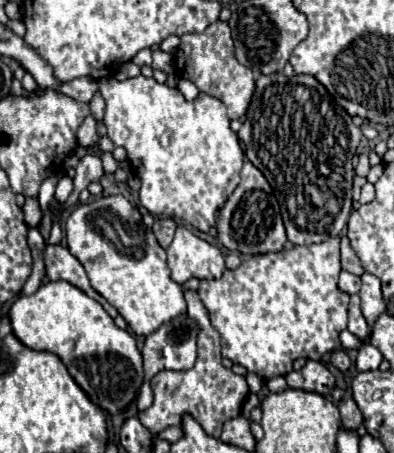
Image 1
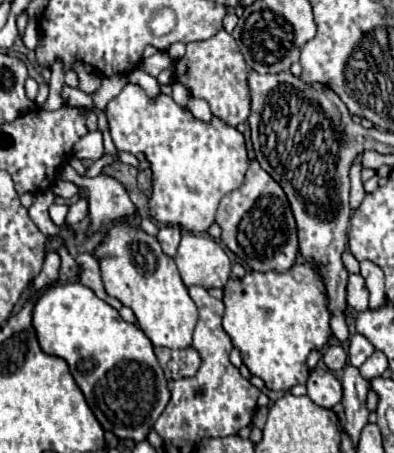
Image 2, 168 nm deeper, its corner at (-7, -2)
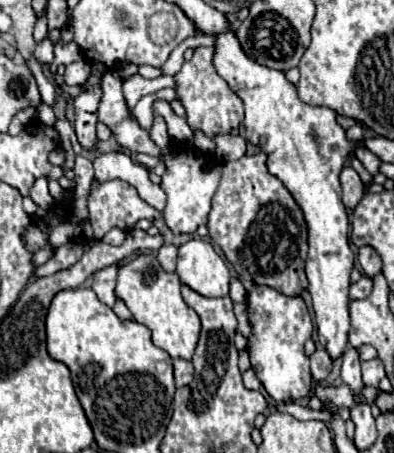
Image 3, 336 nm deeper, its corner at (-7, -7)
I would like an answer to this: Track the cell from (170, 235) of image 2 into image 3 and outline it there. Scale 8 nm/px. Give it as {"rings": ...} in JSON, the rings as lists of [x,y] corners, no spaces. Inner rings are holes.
{"rings":[[[163,245],[163,247],[159,249],[157,261],[161,263],[161,267],[163,267],[167,273],[173,273],[173,271],[175,271],[175,261],[177,261],[177,247],[175,247],[175,245]]]}

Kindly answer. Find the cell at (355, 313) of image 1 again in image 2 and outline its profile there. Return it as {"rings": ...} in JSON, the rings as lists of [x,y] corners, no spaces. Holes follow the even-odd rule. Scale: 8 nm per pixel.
{"rings":[[[361,334],[351,336],[351,346],[349,346],[349,364],[351,366],[359,368],[373,352],[375,352],[375,348],[365,336],[361,336]]]}

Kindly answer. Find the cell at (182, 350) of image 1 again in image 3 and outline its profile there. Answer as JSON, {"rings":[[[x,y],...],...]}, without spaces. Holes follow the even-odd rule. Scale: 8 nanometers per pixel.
{"rings":[[[175,359],[174,365],[174,379],[177,387],[185,387],[191,383],[193,379],[193,363],[185,361],[185,359]]]}

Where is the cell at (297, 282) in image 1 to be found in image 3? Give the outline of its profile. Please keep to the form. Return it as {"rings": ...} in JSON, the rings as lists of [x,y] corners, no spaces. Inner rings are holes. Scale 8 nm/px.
{"rings":[[[255,285],[247,297],[251,335],[247,339],[247,349],[251,355],[251,367],[257,379],[263,383],[265,391],[279,403],[289,403],[305,399],[311,395],[313,379],[309,373],[309,357],[303,353],[303,343],[311,337],[313,321],[309,309],[301,297],[285,297],[283,293]]]}

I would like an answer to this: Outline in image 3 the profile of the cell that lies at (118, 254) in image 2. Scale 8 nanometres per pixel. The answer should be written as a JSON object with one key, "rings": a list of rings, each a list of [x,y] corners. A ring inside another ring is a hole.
{"rings":[[[139,255],[133,261],[119,267],[115,293],[131,309],[133,319],[151,329],[153,343],[159,349],[167,351],[173,359],[189,361],[199,341],[201,321],[199,321],[199,315],[183,301],[179,287],[181,287],[181,281],[177,281],[177,275],[165,273],[159,267],[159,261],[155,259],[155,255]]]}

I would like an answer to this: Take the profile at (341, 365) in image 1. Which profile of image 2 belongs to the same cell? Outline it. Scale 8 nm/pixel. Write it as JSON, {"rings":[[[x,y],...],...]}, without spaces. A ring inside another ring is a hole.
{"rings":[[[327,346],[323,352],[323,360],[329,370],[343,370],[347,364],[347,352],[341,346]]]}

